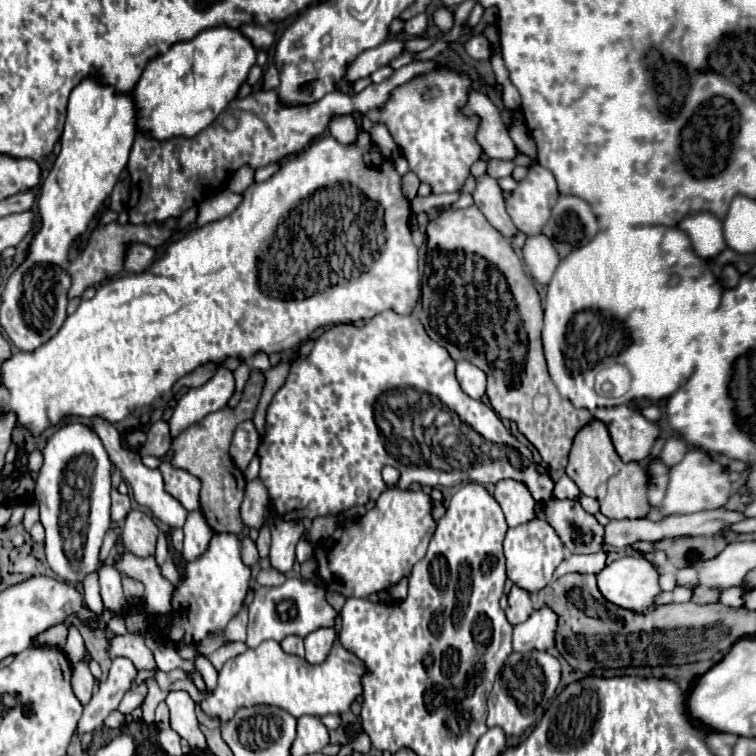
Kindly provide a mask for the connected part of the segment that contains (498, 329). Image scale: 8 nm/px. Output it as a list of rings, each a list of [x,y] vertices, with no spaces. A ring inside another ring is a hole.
[[[467,207],[467,209],[457,209],[457,211],[451,211],[451,209],[443,209],[439,213],[439,217],[435,221],[429,221],[427,225],[427,261],[449,261],[445,265],[445,281],[441,283],[441,271],[431,271],[429,275],[425,275],[425,281],[423,281],[423,287],[421,287],[421,323],[427,331],[427,335],[437,341],[441,347],[445,347],[451,355],[451,359],[455,361],[461,361],[461,359],[467,359],[469,363],[477,365],[481,371],[485,371],[487,375],[487,397],[489,397],[489,403],[491,407],[495,407],[495,413],[501,417],[501,419],[507,419],[507,421],[515,421],[517,423],[517,429],[537,447],[539,455],[543,457],[543,463],[551,469],[551,471],[563,471],[567,467],[567,457],[569,457],[569,449],[571,449],[571,443],[573,443],[573,435],[591,419],[591,413],[585,411],[585,409],[577,409],[571,401],[563,399],[555,387],[555,383],[551,381],[549,377],[549,371],[547,371],[547,363],[545,363],[545,355],[543,355],[543,345],[541,345],[541,329],[543,329],[543,309],[541,309],[541,299],[539,299],[539,293],[537,289],[533,287],[533,281],[525,275],[523,271],[523,263],[521,259],[517,257],[517,253],[513,251],[511,247],[511,241],[505,239],[487,219],[485,215],[475,207]]]

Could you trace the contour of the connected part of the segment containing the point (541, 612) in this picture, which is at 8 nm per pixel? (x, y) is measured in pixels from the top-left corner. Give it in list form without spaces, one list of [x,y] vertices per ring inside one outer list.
[[[551,607],[535,609],[527,621],[513,627],[513,649],[551,649],[555,647],[555,635],[559,629],[559,615]]]

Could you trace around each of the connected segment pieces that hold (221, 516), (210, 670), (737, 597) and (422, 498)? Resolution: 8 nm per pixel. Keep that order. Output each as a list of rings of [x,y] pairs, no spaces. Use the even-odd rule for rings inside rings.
[[[221,409],[215,413],[209,413],[205,419],[193,423],[185,431],[181,431],[173,441],[171,441],[171,451],[173,459],[171,465],[183,471],[199,477],[203,487],[200,491],[201,511],[213,531],[231,531],[239,535],[245,525],[241,521],[241,503],[243,503],[243,491],[245,491],[245,477],[239,467],[235,467],[231,455],[229,455],[229,445],[233,439],[235,427],[241,423],[241,415],[235,409]],[[219,441],[225,441],[225,447],[219,447]]]
[[[200,655],[195,661],[195,667],[201,674],[206,684],[207,690],[209,692],[214,691],[217,685],[218,673],[211,662],[208,662],[208,659],[206,657]]]
[[[735,587],[733,591],[723,591],[721,593],[721,603],[729,605],[729,607],[741,607],[743,605],[743,595],[745,595],[745,591],[741,591],[739,587]]]
[[[393,467],[383,469],[383,479],[389,489],[377,499],[375,507],[361,519],[339,525],[330,537],[316,545],[320,548],[314,550],[318,575],[328,590],[344,597],[367,597],[387,589],[391,583],[397,583],[403,575],[409,575],[411,567],[425,555],[435,531],[429,495],[423,491],[397,489],[395,483],[399,479],[399,471]]]

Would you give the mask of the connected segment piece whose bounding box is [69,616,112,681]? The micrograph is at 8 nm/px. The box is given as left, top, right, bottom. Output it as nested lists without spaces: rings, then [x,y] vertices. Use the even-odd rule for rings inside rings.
[[[70,616],[69,622],[73,622],[80,630],[86,648],[102,669],[101,681],[106,680],[112,664],[112,660],[107,652],[108,640],[106,634],[100,629],[93,629],[89,625],[83,625],[77,617]]]

